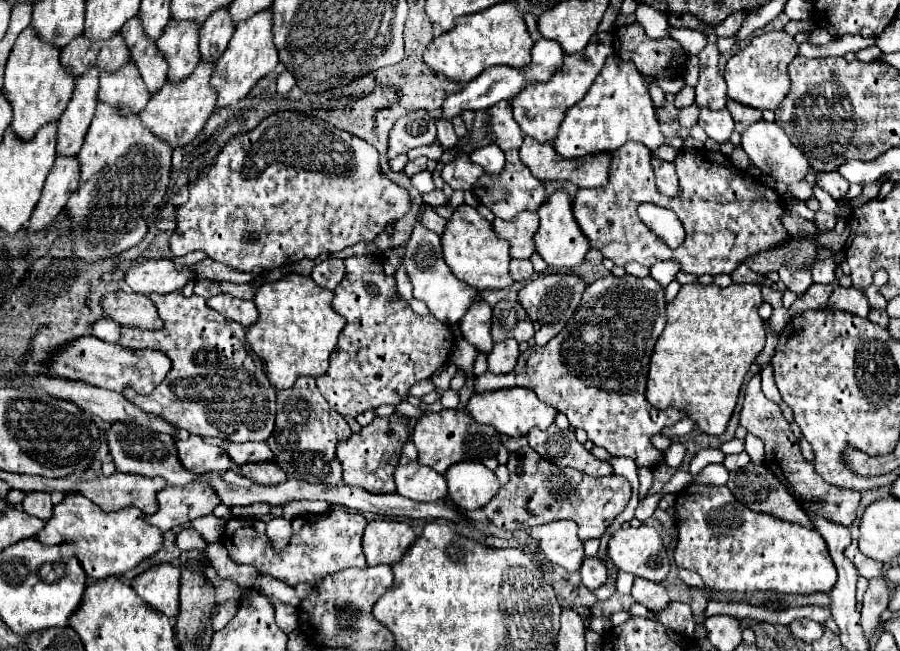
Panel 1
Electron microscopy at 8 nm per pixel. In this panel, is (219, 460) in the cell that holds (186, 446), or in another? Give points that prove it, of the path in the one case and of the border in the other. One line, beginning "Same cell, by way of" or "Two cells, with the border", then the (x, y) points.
Same cell, by way of (218, 463)

